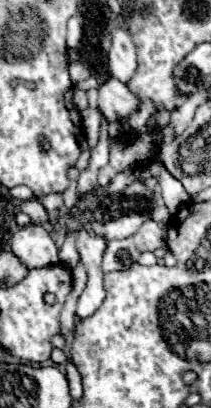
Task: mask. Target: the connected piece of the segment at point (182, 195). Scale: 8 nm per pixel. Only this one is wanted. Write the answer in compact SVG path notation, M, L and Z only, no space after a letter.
M151 163L151 165L149 165L149 171L151 171L151 175L155 175L155 177L159 179L163 201L165 201L165 205L167 205L167 209L169 209L171 213L177 213L177 209L179 209L181 205L189 203L189 195L185 193L183 185L181 185L171 173L167 173L163 165Z

